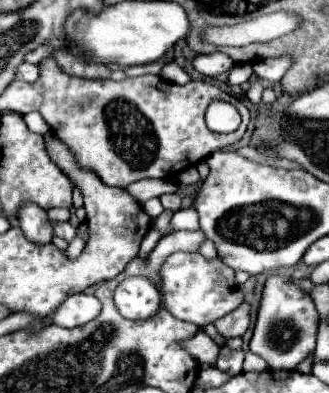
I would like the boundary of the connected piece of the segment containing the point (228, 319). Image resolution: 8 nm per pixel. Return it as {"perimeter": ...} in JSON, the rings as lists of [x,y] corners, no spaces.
{"perimeter":[[[243,302],[239,308],[235,308],[233,312],[229,312],[227,316],[219,318],[215,322],[219,334],[223,334],[223,338],[231,338],[231,336],[243,336],[249,328],[251,322],[251,306],[247,302]]]}

